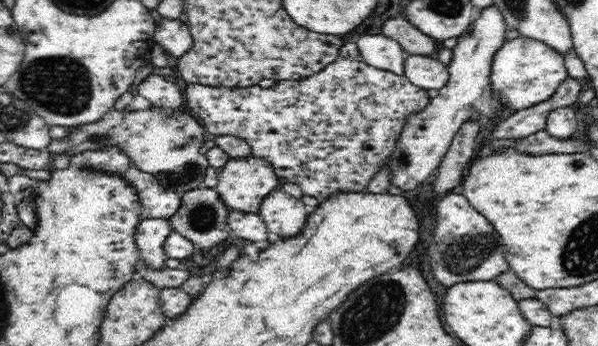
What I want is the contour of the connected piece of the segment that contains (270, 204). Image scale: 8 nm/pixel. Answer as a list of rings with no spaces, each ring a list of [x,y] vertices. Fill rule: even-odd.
[[[280,188],[272,190],[264,198],[259,212],[269,234],[275,234],[281,240],[301,236],[299,232],[305,230],[311,213],[305,209],[301,199],[291,197]]]

